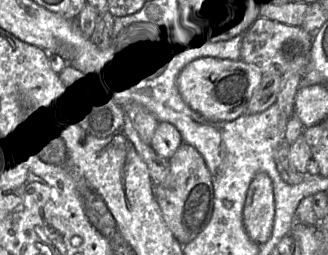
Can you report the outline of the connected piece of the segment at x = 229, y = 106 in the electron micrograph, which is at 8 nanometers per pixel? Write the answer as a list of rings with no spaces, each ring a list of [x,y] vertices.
[[[202,56],[186,64],[179,72],[177,87],[182,99],[194,111],[214,121],[233,121],[245,113],[246,106],[263,74],[242,59]]]

